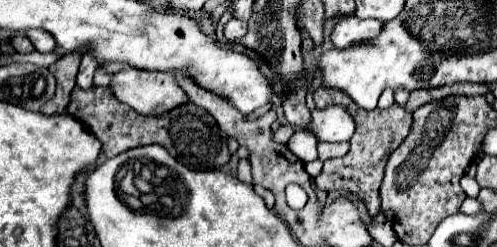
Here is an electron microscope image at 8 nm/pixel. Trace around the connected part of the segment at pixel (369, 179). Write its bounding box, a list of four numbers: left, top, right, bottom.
[315,87,413,219]

